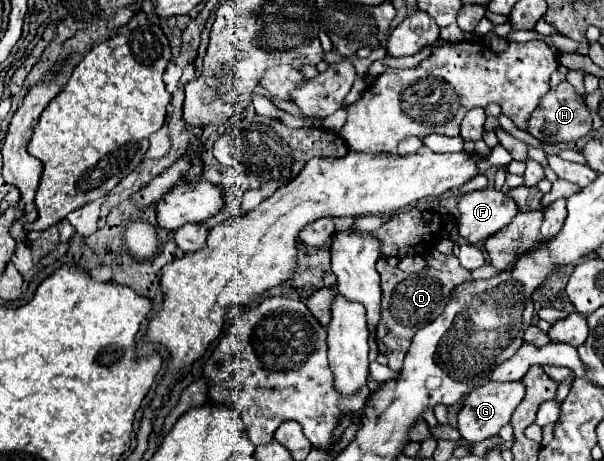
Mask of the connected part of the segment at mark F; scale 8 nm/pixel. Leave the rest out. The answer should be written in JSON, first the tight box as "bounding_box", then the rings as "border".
{"bounding_box":[459,188,519,244],"border":[[[483,188],[459,196],[459,234],[471,244],[493,236],[519,212],[515,202],[495,188]]]}

